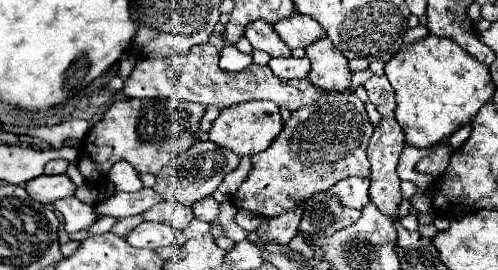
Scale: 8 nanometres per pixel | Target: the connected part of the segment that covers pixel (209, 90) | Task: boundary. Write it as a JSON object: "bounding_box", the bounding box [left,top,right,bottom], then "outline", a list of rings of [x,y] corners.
{"bounding_box":[123,45,321,111],"outline":[[[195,45],[187,53],[181,55],[165,55],[165,57],[145,57],[141,59],[133,73],[127,77],[123,93],[127,97],[137,99],[155,99],[155,97],[175,97],[203,105],[237,105],[251,99],[267,99],[275,101],[279,107],[287,107],[289,111],[299,109],[301,105],[315,103],[321,95],[321,89],[311,85],[309,79],[291,79],[291,83],[281,81],[273,75],[267,65],[251,63],[247,69],[239,73],[229,73],[219,67],[219,51],[211,45]]]}

